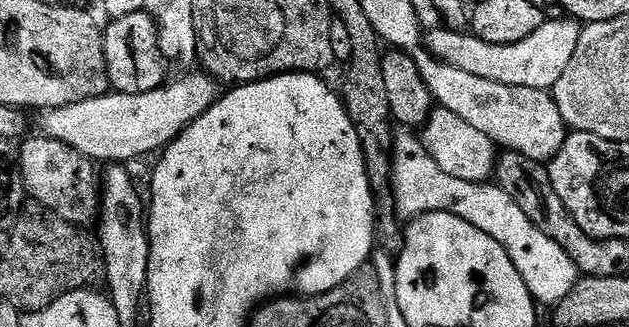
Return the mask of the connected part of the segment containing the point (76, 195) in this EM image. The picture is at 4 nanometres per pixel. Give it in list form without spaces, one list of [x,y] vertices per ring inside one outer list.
[[[39,136],[36,140],[21,141],[22,149],[16,152],[16,168],[20,173],[20,184],[30,191],[30,196],[51,217],[65,224],[83,226],[93,225],[100,210],[100,184],[94,178],[95,165],[77,151]]]

